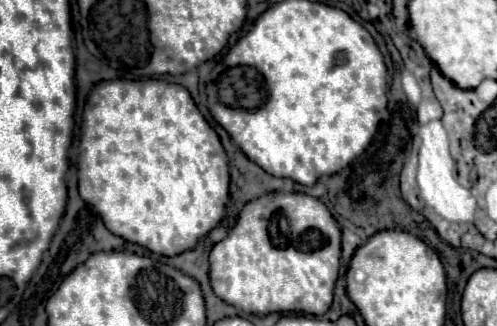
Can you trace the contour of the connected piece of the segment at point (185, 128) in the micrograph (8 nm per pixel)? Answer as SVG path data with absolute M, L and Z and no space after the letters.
M112 79L112 81L100 81L94 85L86 105L84 105L84 117L82 117L82 131L84 137L80 137L80 161L78 161L78 191L80 197L92 205L98 215L102 217L104 225L108 225L108 229L120 237L124 237L126 241L138 243L154 253L160 255L176 255L182 253L186 249L192 249L198 239L202 235L206 235L210 229L214 229L226 211L226 203L228 203L228 183L230 183L230 175L228 175L228 157L224 153L224 147L220 143L218 133L208 125L208 121L204 119L204 115L198 111L198 107L194 105L190 93L186 87L178 85L178 83L168 83L162 79L142 79L142 81L130 81L130 79Z

